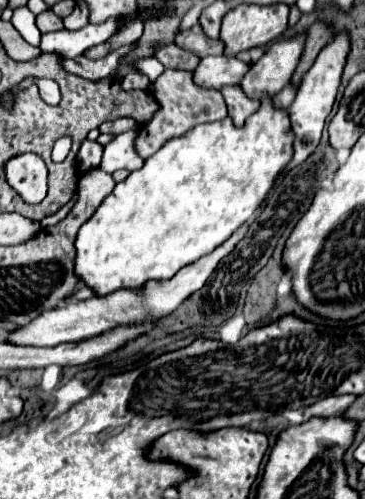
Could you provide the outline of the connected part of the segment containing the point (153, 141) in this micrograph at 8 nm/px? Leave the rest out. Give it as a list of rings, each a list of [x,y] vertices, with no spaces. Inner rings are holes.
[[[165,69],[159,75],[159,79],[153,83],[153,97],[159,103],[159,109],[155,111],[155,115],[147,125],[139,127],[139,135],[135,139],[135,151],[143,159],[151,157],[163,145],[163,141],[171,137],[179,137],[181,133],[189,131],[193,125],[227,117],[227,107],[221,93],[217,89],[207,89],[197,85],[193,81],[193,71]]]

